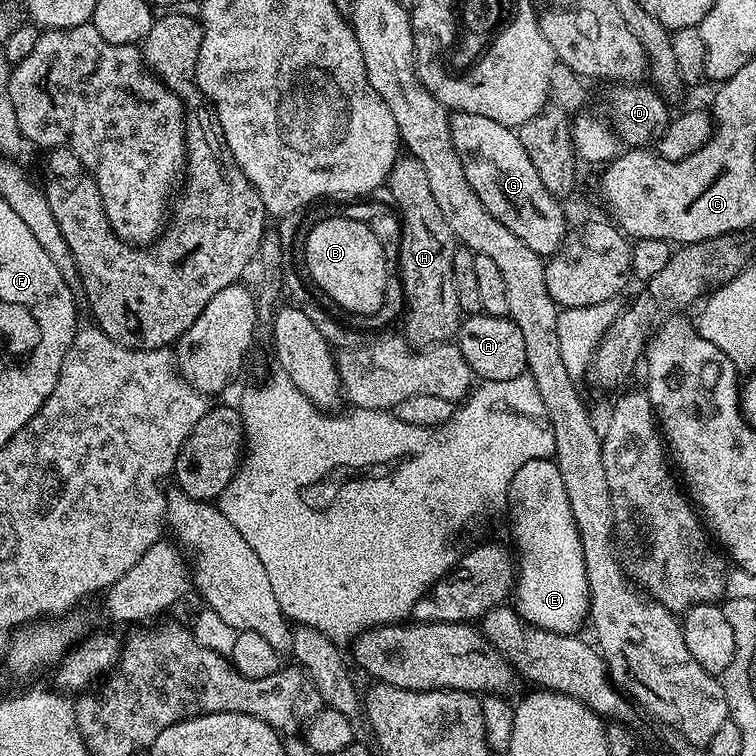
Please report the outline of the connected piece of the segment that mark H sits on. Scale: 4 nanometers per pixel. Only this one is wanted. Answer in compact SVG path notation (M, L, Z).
M401 155L390 170L386 187L394 194L395 207L400 217L400 276L404 279L404 300L408 303L408 321L402 329L403 335L413 345L431 346L451 341L459 333L462 313L458 306L458 289L454 286L454 250L458 241L454 230L450 230L450 222L442 215L434 193L430 190L430 181L426 178L426 170L422 170L422 162L413 156Z

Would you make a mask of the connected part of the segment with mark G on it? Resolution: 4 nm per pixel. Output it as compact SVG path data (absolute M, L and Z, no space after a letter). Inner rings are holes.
M452 112L448 126L454 150L458 150L462 158L462 170L466 170L466 180L470 182L470 186L474 186L474 194L482 198L482 206L486 206L486 210L490 210L490 214L494 214L494 218L498 218L502 226L506 226L506 230L518 234L518 238L522 238L522 242L526 242L530 250L545 258L553 256L566 235L564 208L560 205L563 203L552 196L550 190L546 190L534 162L530 162L530 154L526 154L522 146L519 135L513 129L494 122L494 118L482 118L482 114Z

